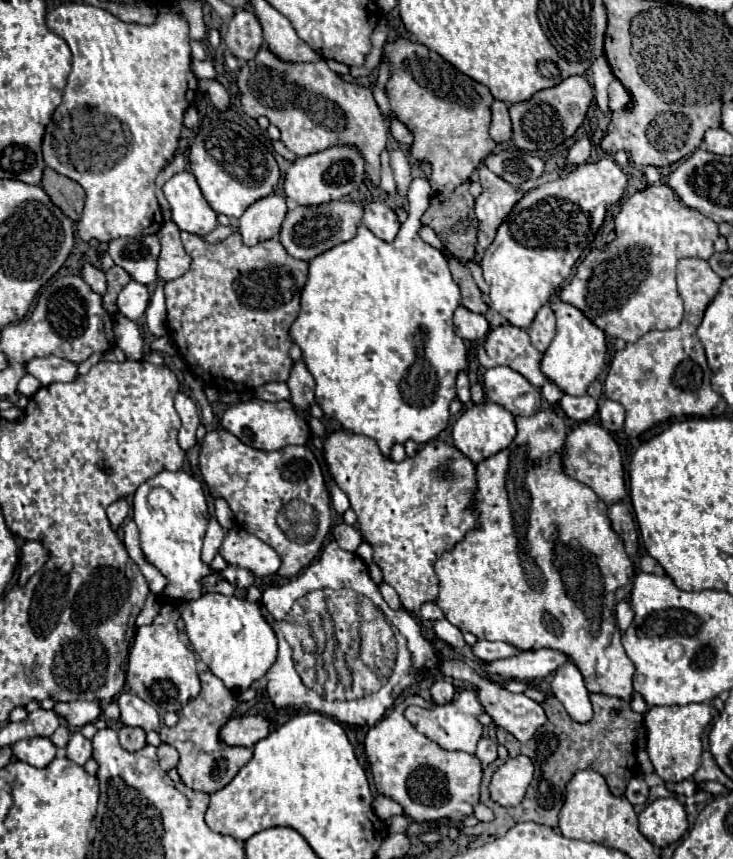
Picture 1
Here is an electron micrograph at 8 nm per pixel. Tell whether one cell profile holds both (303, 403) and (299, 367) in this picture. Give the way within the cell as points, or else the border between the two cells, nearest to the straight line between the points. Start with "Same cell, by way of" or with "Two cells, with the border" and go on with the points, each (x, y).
Same cell, by way of (295, 382)

